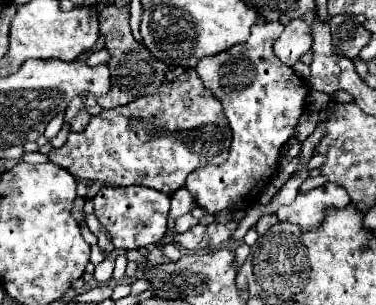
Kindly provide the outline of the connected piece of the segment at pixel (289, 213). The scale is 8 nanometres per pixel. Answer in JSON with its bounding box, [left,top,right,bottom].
[279,183,349,231]

